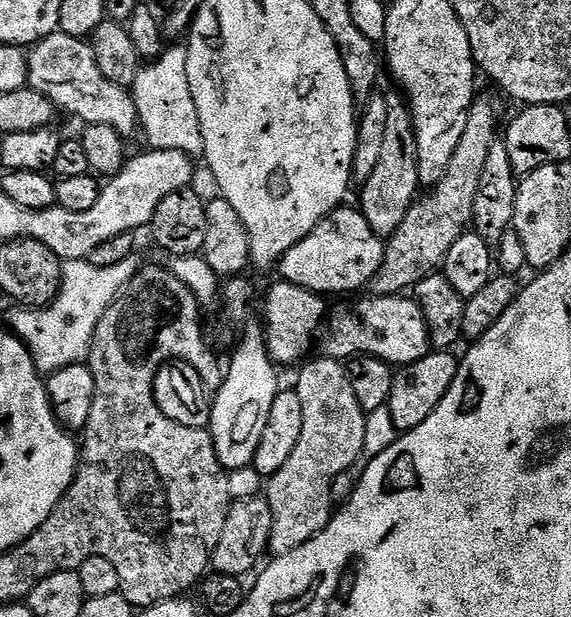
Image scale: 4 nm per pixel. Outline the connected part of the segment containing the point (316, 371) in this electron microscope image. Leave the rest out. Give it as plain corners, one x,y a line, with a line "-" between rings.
329,357
321,358
311,358
301,364
303,367
298,375
296,390
304,405
304,430
300,433
300,442
292,452
292,457
288,457
287,463
274,475
269,476
264,487
265,501
272,509
272,533
268,551
274,557
292,553
292,549
300,549
300,545
316,537
316,533
320,533
330,524
336,511
332,499
333,481
348,471
364,449
367,412
360,409
360,401
356,401
356,393
352,393
347,364

